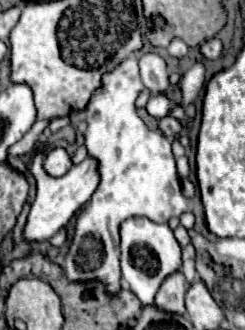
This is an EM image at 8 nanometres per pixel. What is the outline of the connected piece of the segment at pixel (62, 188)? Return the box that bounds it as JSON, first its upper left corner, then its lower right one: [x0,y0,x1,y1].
[24,153,98,242]

